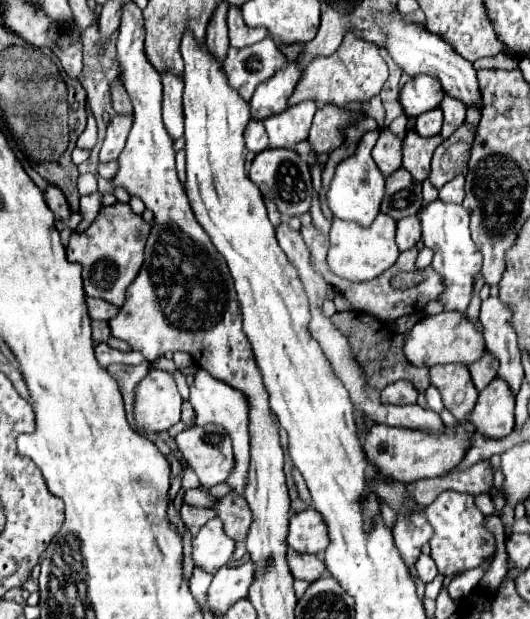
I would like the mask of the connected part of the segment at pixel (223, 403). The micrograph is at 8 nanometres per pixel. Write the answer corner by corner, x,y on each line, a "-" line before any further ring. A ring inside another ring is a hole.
198,369
194,375
194,383
190,385
190,405
196,411
196,425
208,425
216,423
222,425
234,443
234,455
236,455
236,469
228,477
228,483
232,485
234,493
242,495
246,485
246,473
248,473
248,459
250,459
250,445
248,445
248,403
246,397
240,391
234,391
230,385
214,379
204,369

